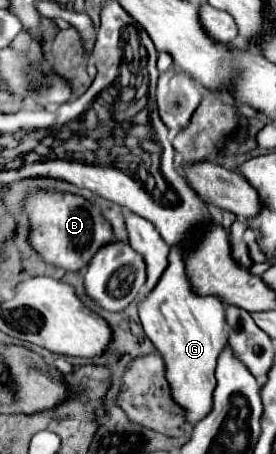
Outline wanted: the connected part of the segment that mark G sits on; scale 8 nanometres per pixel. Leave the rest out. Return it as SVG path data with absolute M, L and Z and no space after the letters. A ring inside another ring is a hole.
M171 249L169 267L157 287L139 305L141 325L165 361L165 377L173 401L183 409L189 425L199 423L213 409L215 367L227 343L225 307L217 297L199 297L191 291L181 251Z

